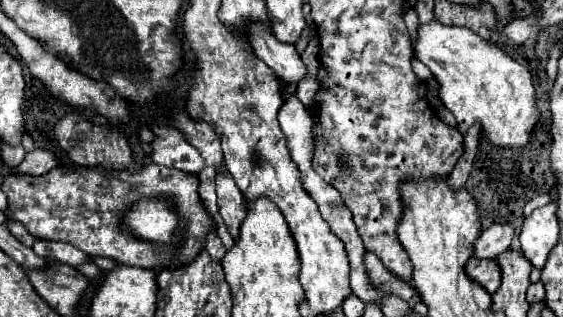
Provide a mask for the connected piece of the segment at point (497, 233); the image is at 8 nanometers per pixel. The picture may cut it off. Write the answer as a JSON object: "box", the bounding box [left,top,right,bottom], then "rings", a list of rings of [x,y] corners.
{"box":[474,225,514,259],"rings":[[[492,225],[480,233],[480,239],[474,243],[474,257],[478,259],[496,259],[510,247],[514,229],[512,225]]]}

